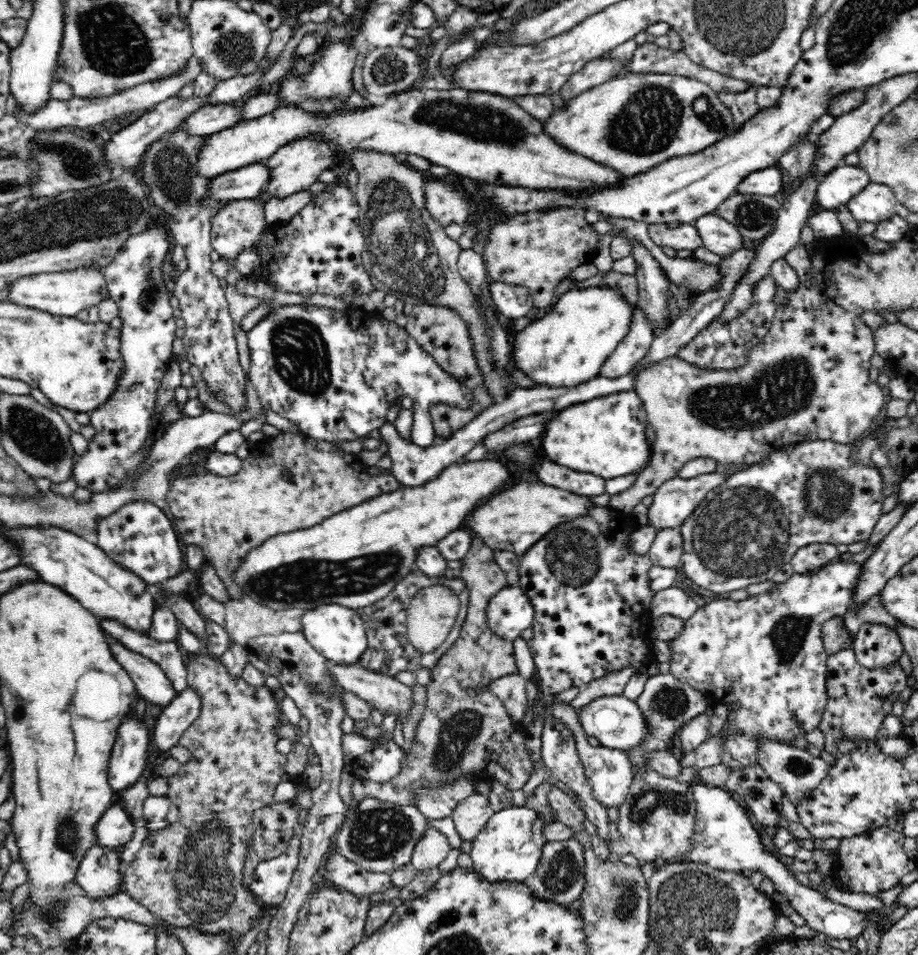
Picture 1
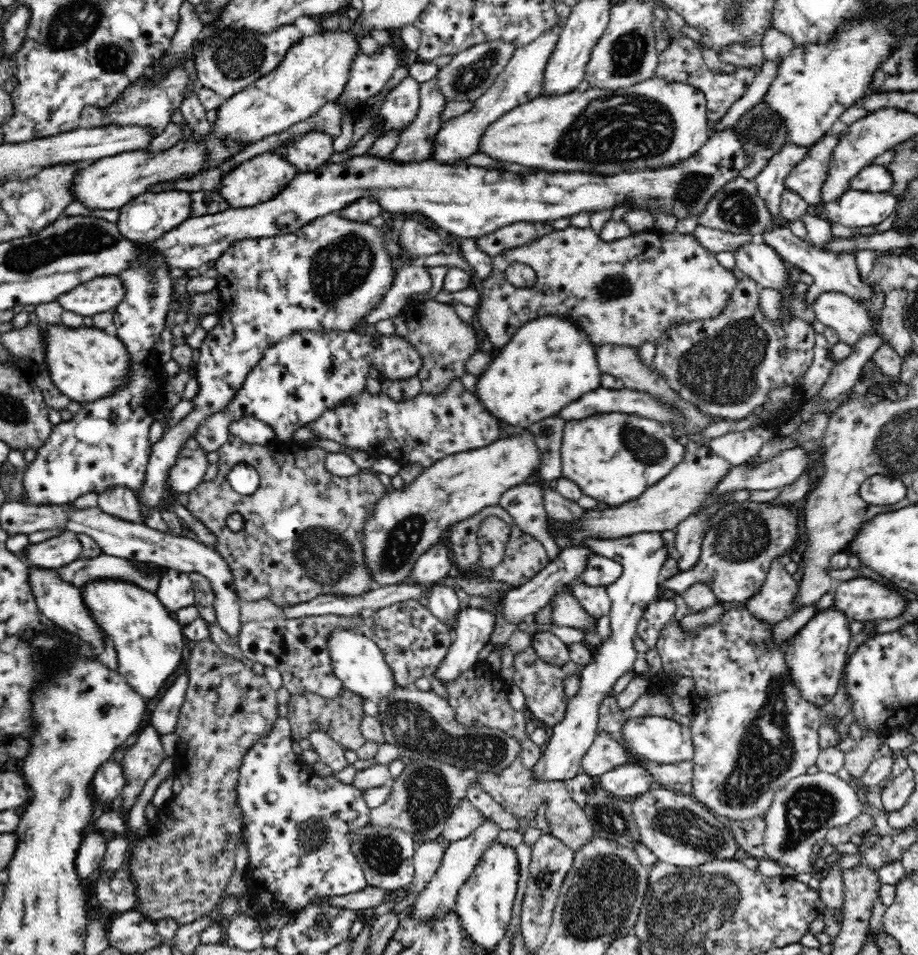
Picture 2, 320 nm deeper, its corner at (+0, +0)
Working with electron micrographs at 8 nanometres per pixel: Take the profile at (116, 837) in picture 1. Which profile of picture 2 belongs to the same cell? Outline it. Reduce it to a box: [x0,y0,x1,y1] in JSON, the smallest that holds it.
[74,831,109,882]

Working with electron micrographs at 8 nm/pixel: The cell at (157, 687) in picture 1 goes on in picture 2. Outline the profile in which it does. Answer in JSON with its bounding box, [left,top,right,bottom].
[27,563,103,652]

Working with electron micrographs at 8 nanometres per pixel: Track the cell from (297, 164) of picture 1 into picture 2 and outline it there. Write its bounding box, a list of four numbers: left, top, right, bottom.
[218,153,297,208]

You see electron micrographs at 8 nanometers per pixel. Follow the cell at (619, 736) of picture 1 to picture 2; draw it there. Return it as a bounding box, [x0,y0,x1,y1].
[624,716,693,765]

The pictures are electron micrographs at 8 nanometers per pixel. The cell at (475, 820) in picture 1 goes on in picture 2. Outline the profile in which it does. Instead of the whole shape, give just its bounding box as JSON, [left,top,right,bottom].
[443,799,483,842]

